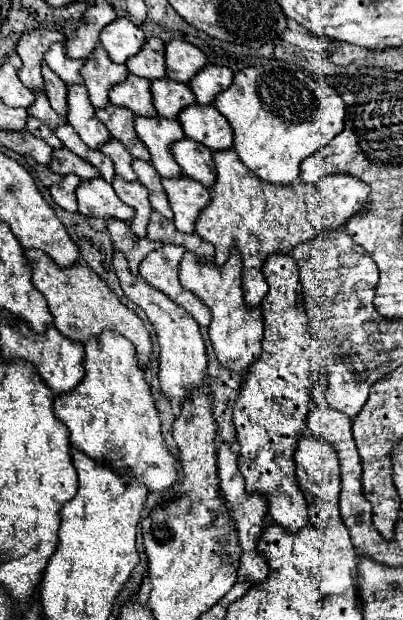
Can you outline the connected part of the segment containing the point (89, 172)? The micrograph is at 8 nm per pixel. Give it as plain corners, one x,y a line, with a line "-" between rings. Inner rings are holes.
56,149
52,153
52,163
50,163
50,169
62,177
74,173
78,175
82,181
90,181
90,179
96,179
100,177
100,171
96,171
96,167
88,165
84,159
80,159
78,155
74,155
72,151
68,149

